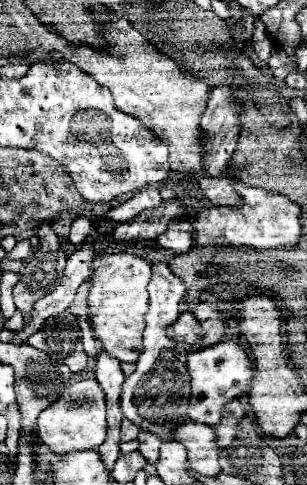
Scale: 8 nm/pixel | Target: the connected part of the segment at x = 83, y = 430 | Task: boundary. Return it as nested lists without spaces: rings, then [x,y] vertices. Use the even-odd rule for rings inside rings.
[[[97,388],[97,404],[93,408],[63,408],[59,404],[53,404],[49,408],[45,408],[41,412],[41,416],[37,418],[37,436],[43,444],[49,446],[51,452],[55,452],[57,456],[65,456],[67,452],[73,450],[89,450],[89,448],[99,448],[107,436],[107,422],[105,422],[105,398],[103,394],[99,396],[99,388]]]

